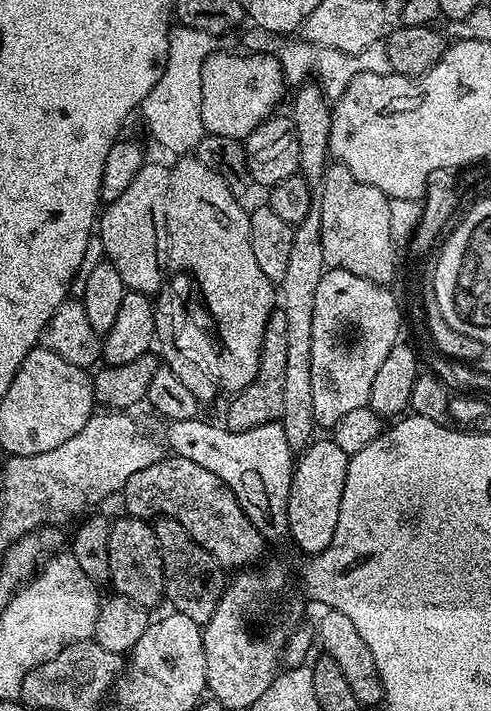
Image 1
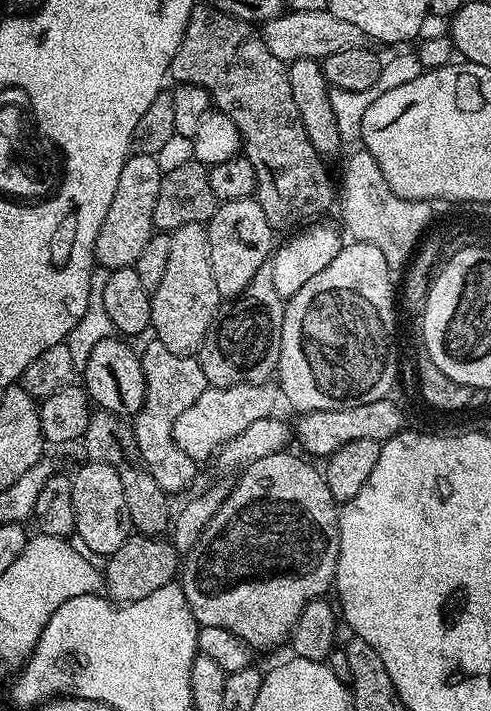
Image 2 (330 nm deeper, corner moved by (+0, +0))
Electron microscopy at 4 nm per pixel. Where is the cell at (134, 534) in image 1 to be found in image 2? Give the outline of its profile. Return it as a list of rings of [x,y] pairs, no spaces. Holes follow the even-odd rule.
[[[88,460],[77,472],[73,471],[71,477],[74,490],[75,535],[80,536],[79,543],[93,557],[112,556],[114,550],[118,550],[118,546],[122,546],[122,542],[126,542],[134,532],[130,522],[130,510],[126,510],[126,494],[122,490],[122,478],[118,478],[118,470],[97,460]]]

